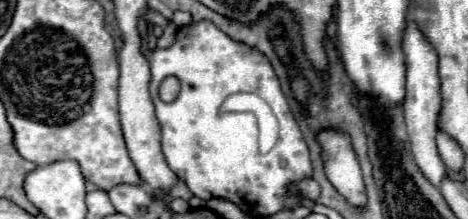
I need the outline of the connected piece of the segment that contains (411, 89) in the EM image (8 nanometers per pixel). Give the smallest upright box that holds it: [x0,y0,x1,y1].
[401,16,447,186]

